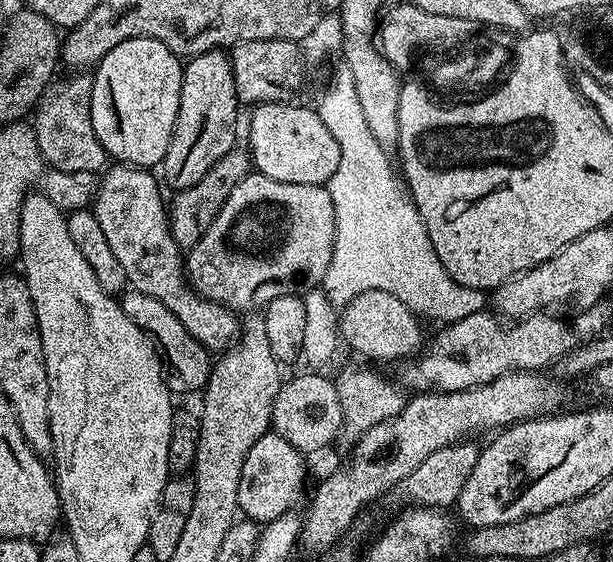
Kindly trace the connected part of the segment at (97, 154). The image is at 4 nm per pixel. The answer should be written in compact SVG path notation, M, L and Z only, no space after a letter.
M68 74L61 84L53 83L40 97L40 102L34 109L34 117L36 116L34 131L36 150L44 156L47 167L57 168L63 172L96 174L109 163L110 157L104 151L102 142L98 142L94 134L94 126L90 122L91 93L91 75Z

